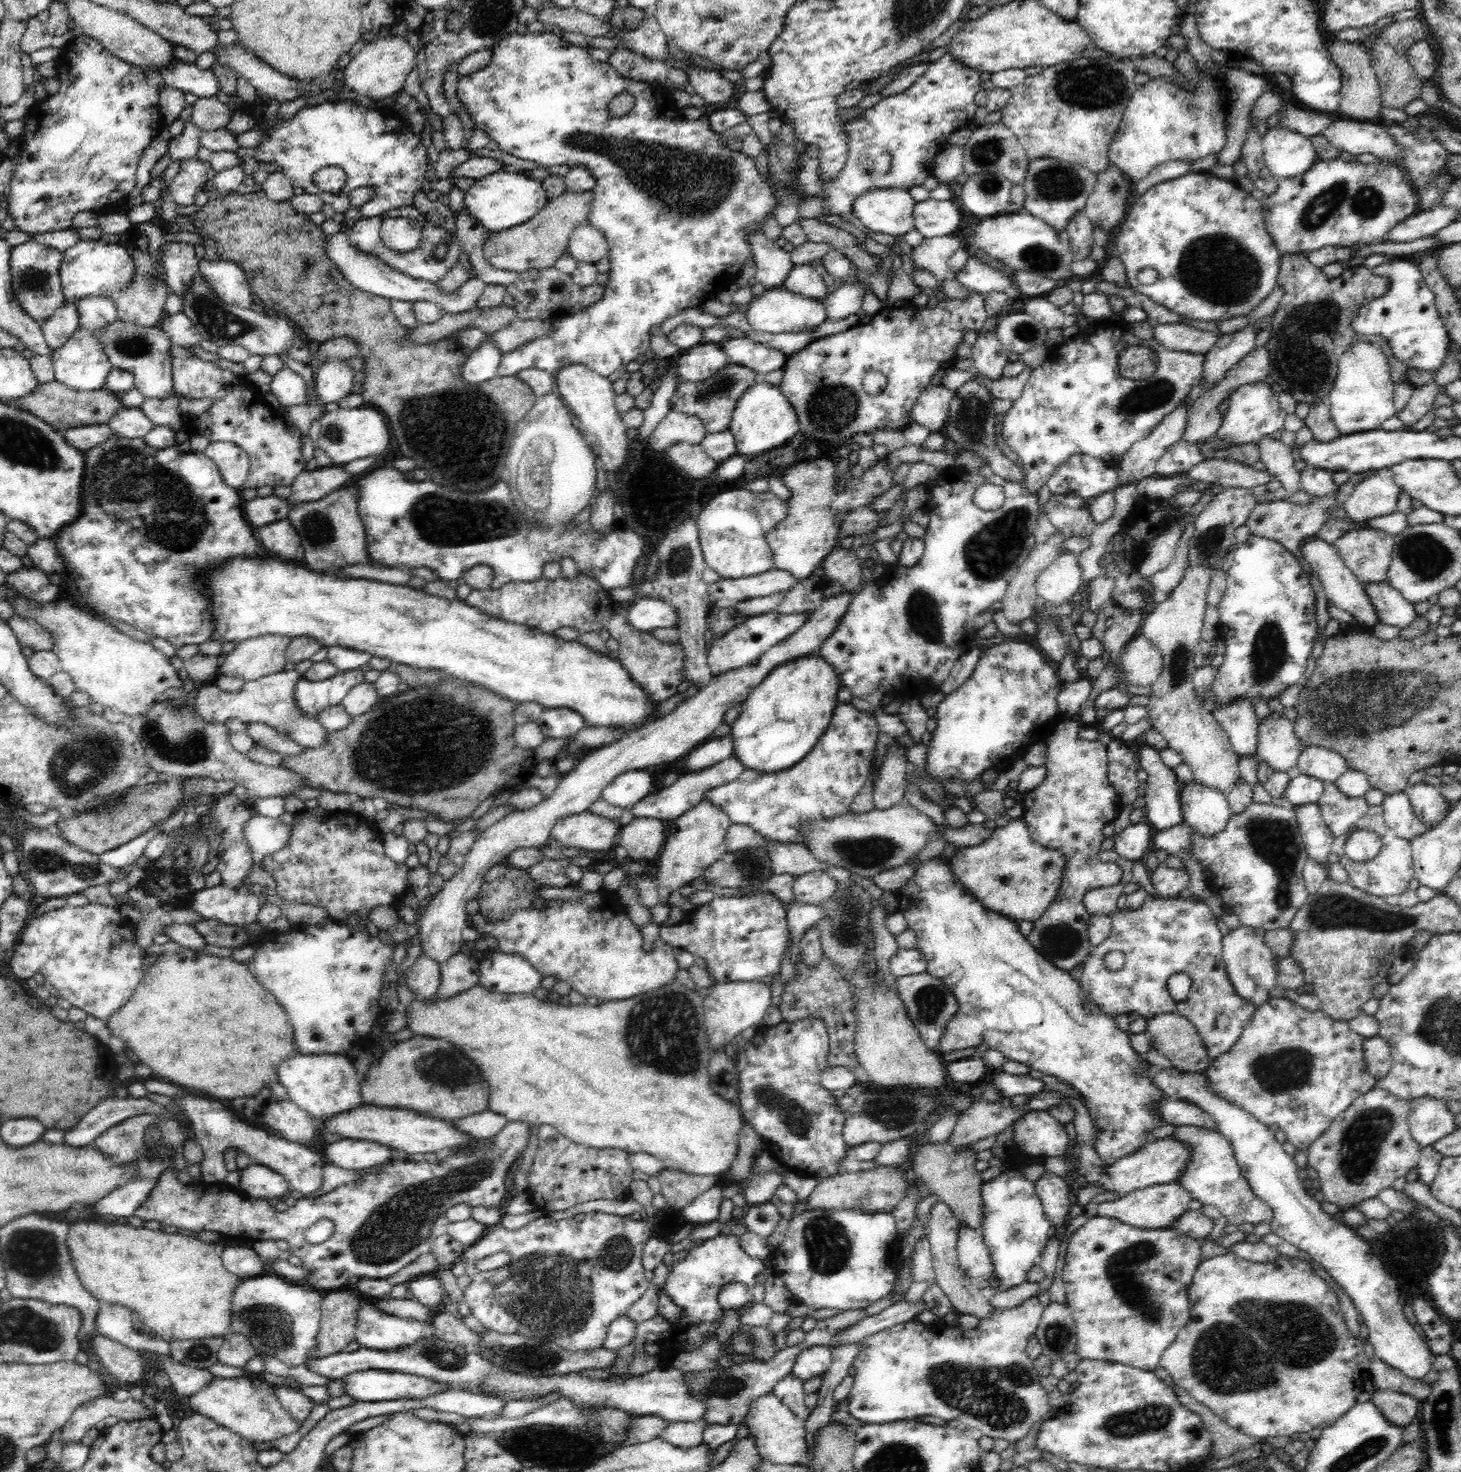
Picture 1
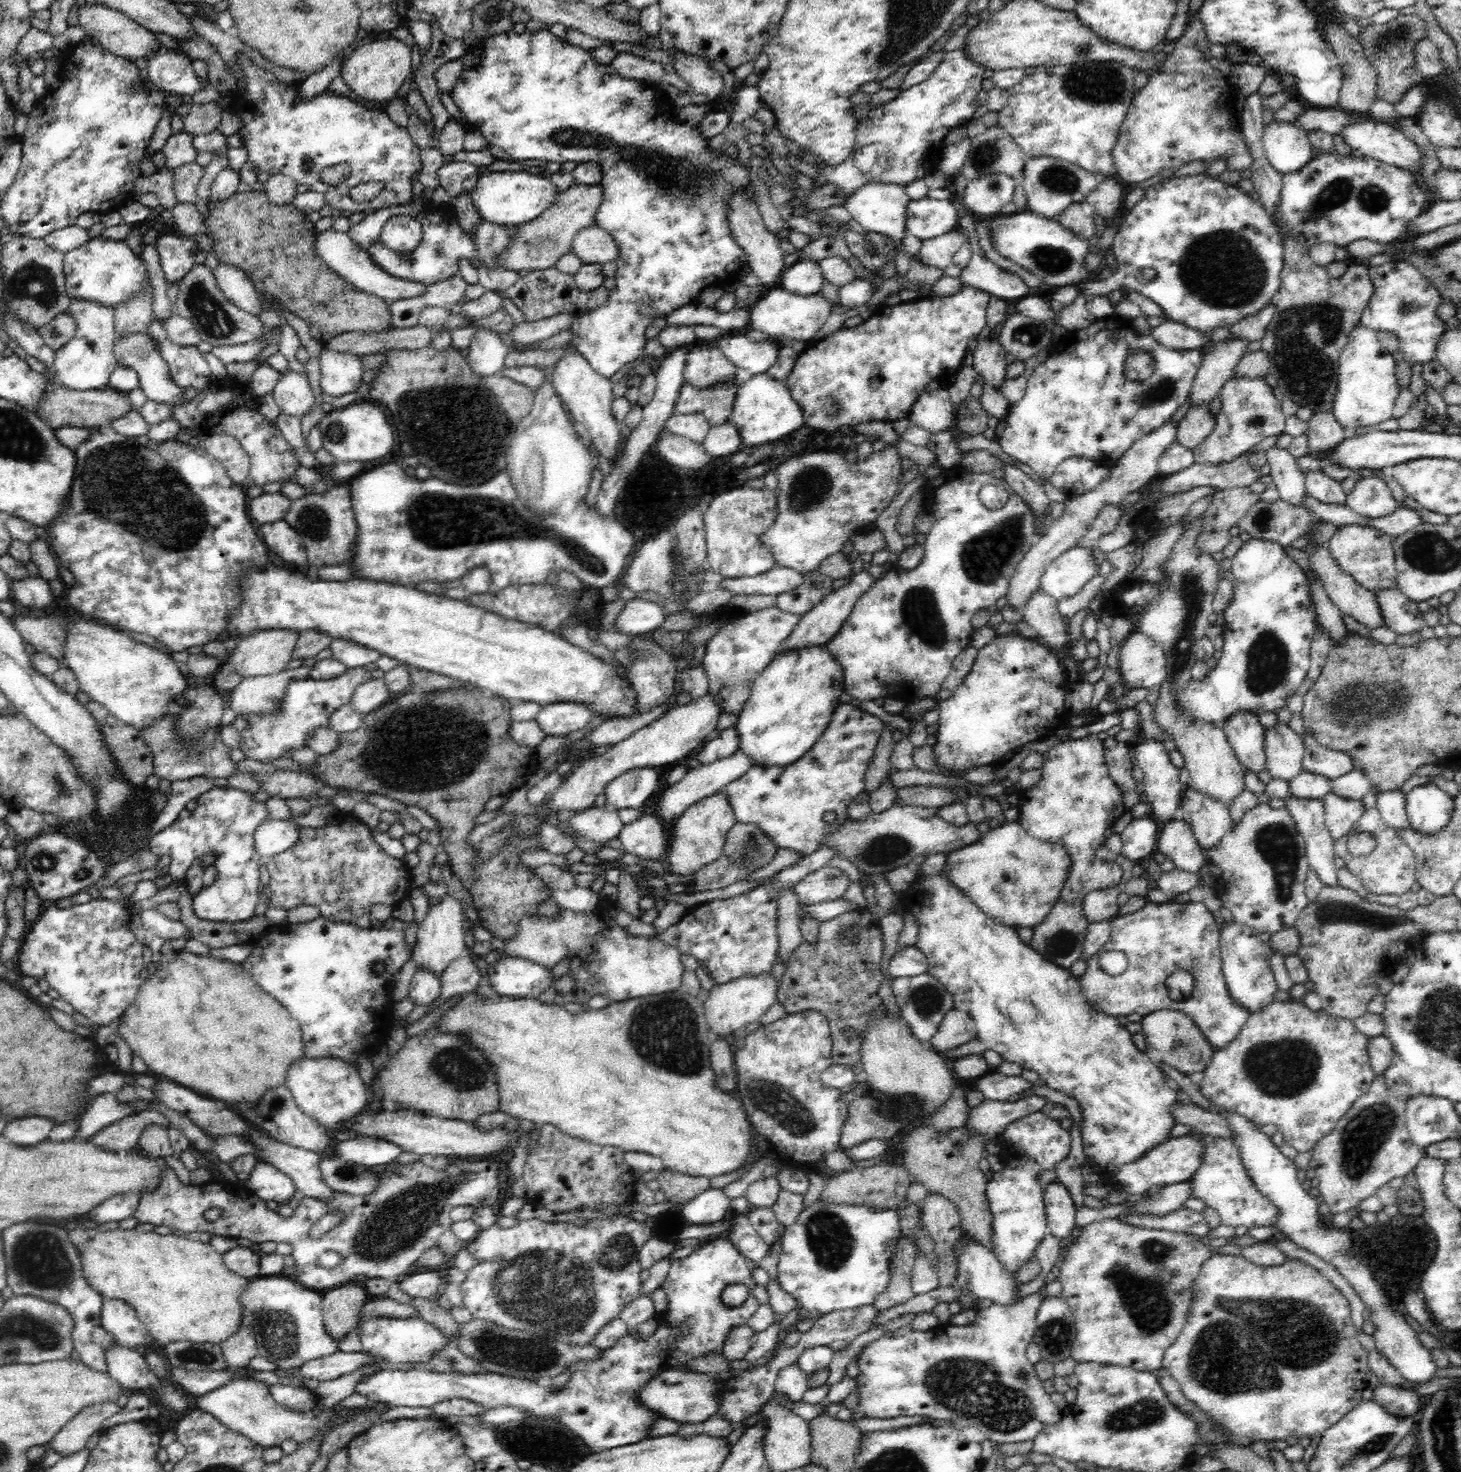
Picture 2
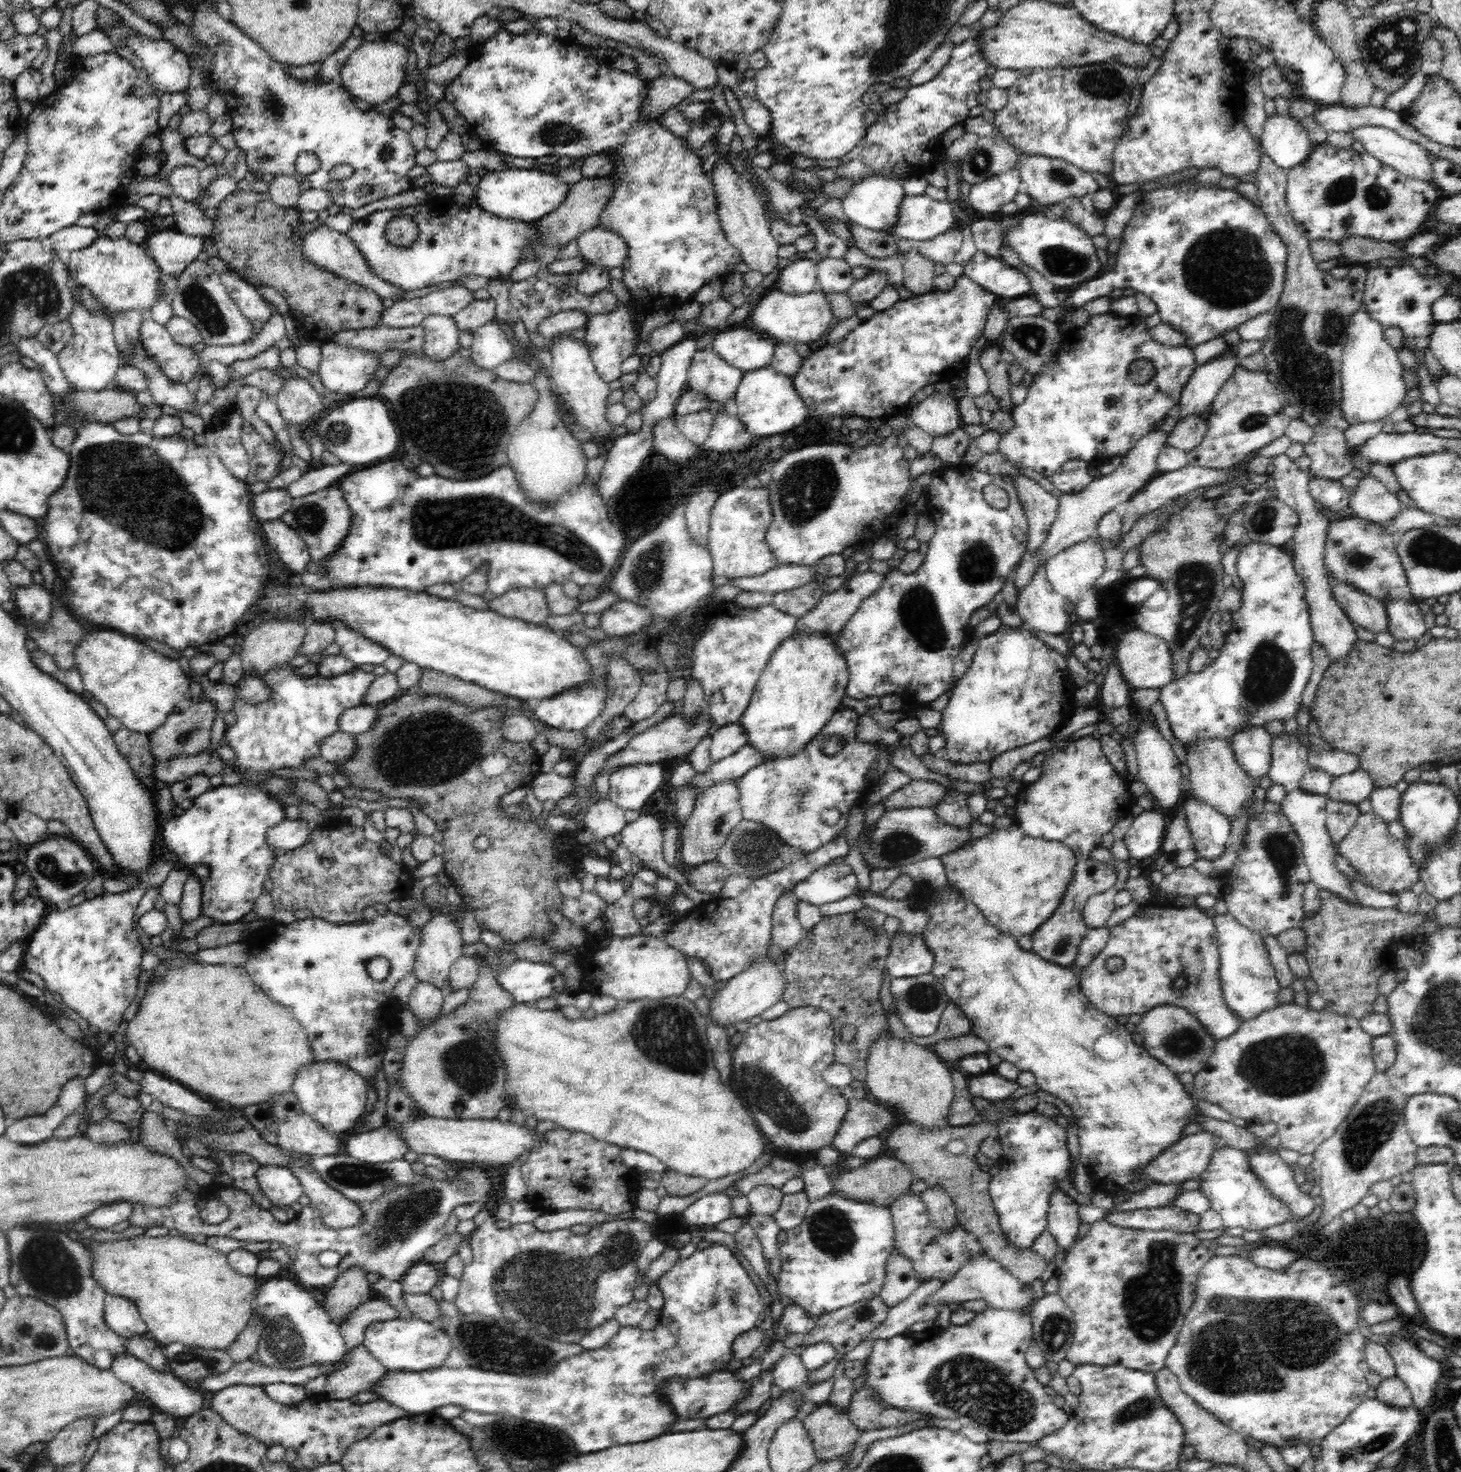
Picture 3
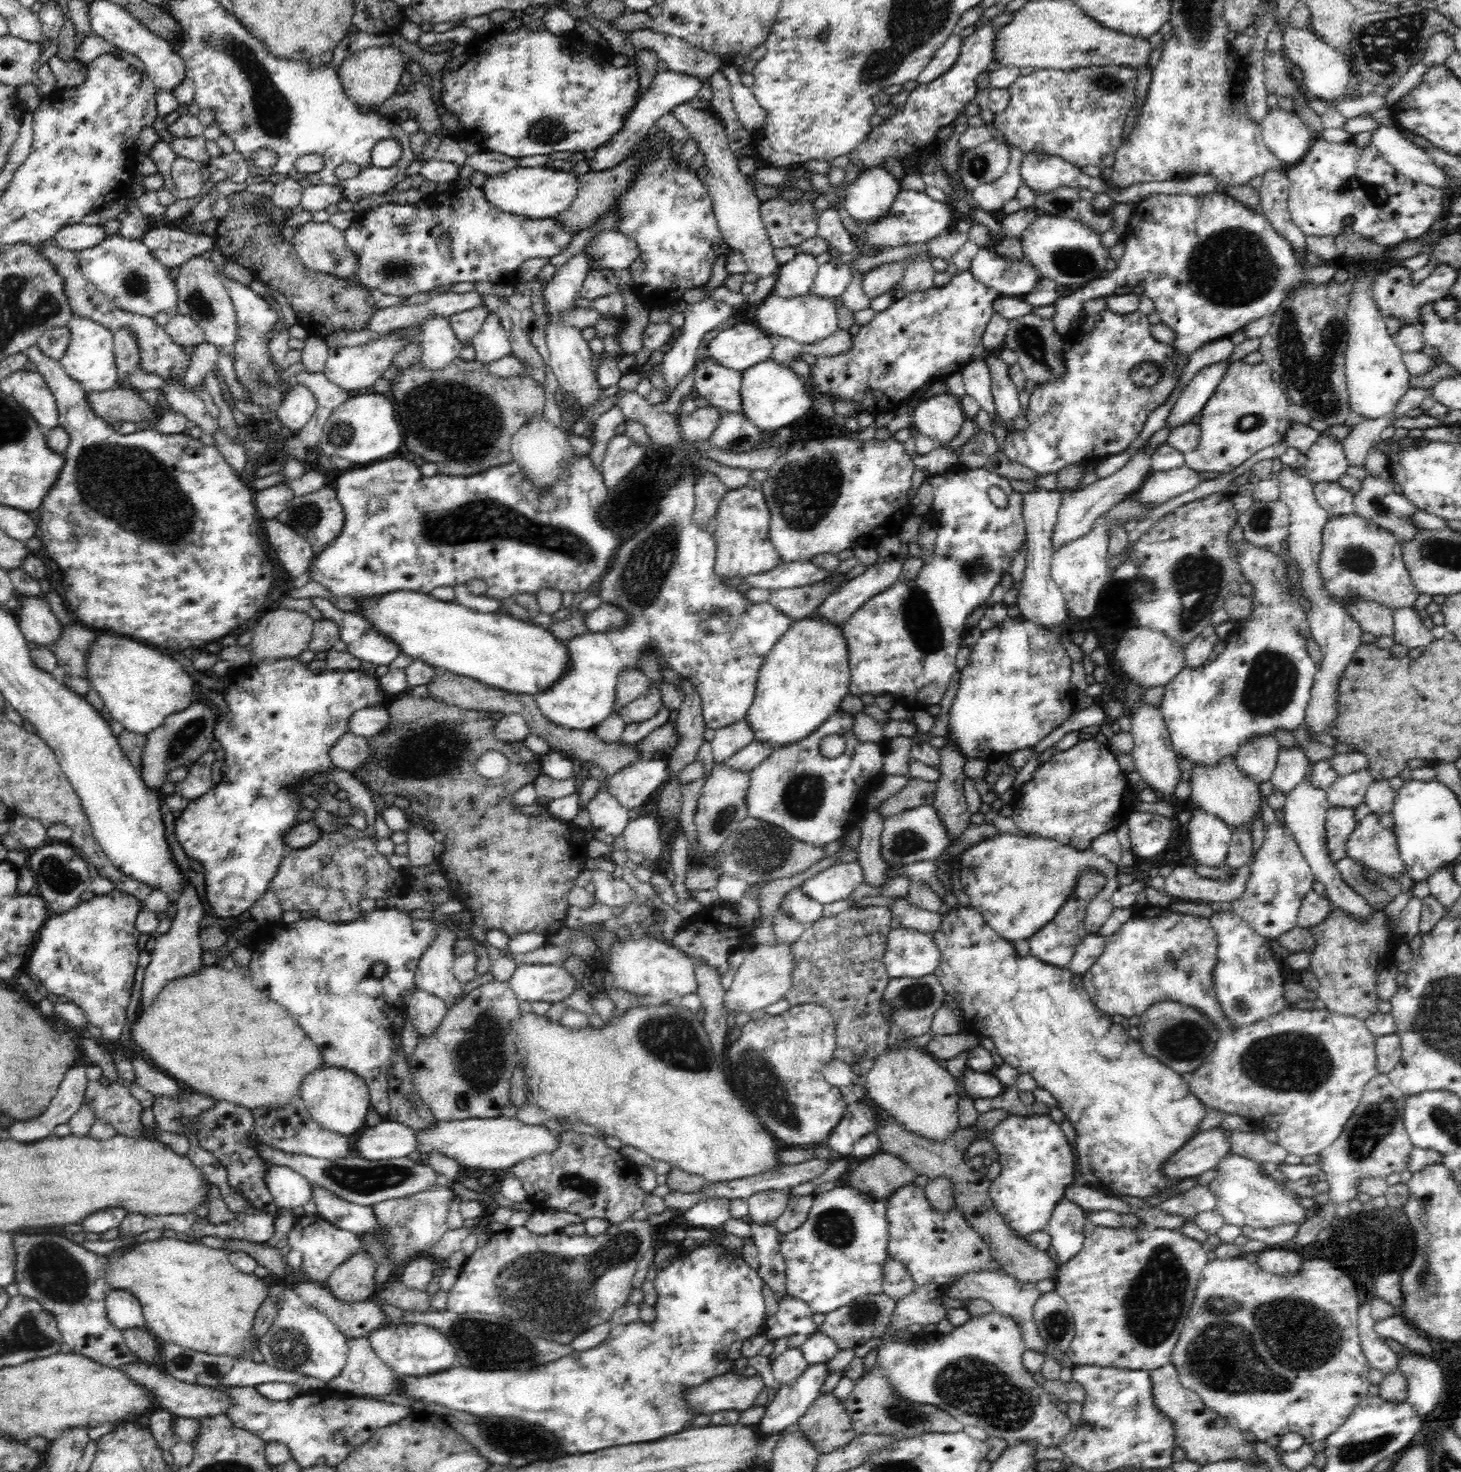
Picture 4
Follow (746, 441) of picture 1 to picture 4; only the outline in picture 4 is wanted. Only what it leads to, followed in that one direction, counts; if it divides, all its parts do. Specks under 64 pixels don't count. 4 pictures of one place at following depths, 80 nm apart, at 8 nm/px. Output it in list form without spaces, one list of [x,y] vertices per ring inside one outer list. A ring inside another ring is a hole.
[[[768,358],[768,361],[743,371],[740,389],[742,413],[761,432],[794,426],[796,420],[813,406],[813,400],[804,384],[788,366],[779,366],[772,358]]]

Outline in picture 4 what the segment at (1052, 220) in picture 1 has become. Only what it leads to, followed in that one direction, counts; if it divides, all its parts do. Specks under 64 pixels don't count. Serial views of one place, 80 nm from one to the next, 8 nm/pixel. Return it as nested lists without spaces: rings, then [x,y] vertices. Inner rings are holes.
[[[1024,154],[1019,173],[1023,182],[1036,194],[1060,187],[1072,187],[1078,192],[1080,188],[1088,188],[1094,193],[1104,194],[1109,188],[1109,183],[1102,177],[1086,175],[1078,166],[1051,154]]]

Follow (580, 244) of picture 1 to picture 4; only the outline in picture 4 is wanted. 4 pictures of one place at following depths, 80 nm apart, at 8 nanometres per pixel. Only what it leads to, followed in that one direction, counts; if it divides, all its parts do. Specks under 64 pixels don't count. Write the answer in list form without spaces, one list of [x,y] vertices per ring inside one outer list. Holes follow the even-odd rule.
[[[614,229],[597,233],[587,242],[585,249],[592,259],[591,270],[628,269],[640,254],[640,247],[636,245],[636,241]]]

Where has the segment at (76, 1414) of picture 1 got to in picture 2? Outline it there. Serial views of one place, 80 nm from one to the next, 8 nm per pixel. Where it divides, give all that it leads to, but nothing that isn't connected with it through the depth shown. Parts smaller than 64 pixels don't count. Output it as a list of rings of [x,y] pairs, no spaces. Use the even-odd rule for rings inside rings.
[[[114,1402],[97,1403],[80,1410],[64,1425],[62,1430],[47,1442],[48,1450],[55,1450],[60,1456],[68,1456],[72,1452],[80,1452],[94,1434],[99,1434],[114,1414],[123,1408]]]

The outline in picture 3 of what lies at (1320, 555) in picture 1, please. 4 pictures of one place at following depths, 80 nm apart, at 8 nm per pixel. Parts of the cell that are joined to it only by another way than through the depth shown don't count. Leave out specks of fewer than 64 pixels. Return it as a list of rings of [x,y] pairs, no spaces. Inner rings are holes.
[[[1334,577],[1328,578],[1334,599],[1356,627],[1366,628],[1375,635],[1388,630],[1388,613],[1383,602],[1352,586],[1338,583]]]

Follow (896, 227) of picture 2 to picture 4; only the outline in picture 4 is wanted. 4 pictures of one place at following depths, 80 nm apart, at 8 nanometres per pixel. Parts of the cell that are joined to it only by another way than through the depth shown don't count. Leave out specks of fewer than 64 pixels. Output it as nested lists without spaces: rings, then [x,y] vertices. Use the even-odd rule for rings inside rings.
[[[870,167],[862,171],[861,174],[856,177],[856,180],[845,188],[845,209],[848,211],[848,214],[850,214],[850,217],[859,223],[876,222],[880,217],[885,217],[890,210],[890,206],[892,206],[892,202],[895,201],[897,194],[900,192],[900,189],[902,189],[900,180],[896,180],[886,169],[882,167]]]

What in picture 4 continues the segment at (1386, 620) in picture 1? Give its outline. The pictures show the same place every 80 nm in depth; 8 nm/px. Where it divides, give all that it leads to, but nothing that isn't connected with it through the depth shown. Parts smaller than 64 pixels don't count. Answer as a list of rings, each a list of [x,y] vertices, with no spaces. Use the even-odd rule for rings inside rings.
[[[1414,607],[1396,608],[1394,615],[1394,636],[1396,644],[1408,648],[1428,648],[1435,638],[1424,624]]]

